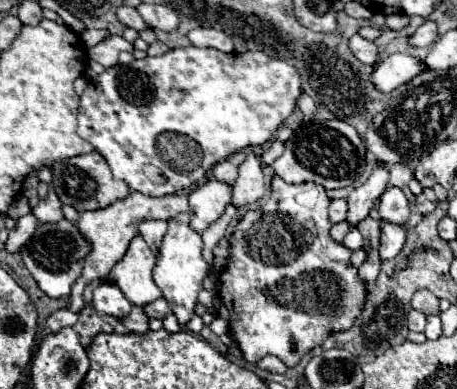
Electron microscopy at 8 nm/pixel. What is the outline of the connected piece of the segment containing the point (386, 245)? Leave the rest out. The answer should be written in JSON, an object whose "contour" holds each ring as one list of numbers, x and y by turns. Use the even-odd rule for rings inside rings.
{"contour":[[381,221,381,247,379,255,381,259,393,259,405,245,405,227,395,223]]}

